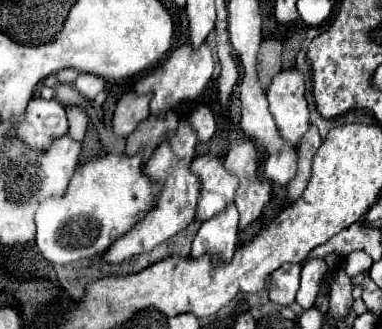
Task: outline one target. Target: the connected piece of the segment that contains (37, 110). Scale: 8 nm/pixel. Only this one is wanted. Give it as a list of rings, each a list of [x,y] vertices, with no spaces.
[[[33,99],[25,113],[25,121],[19,121],[17,135],[31,149],[45,149],[53,137],[67,133],[67,115],[65,107],[51,99]]]

